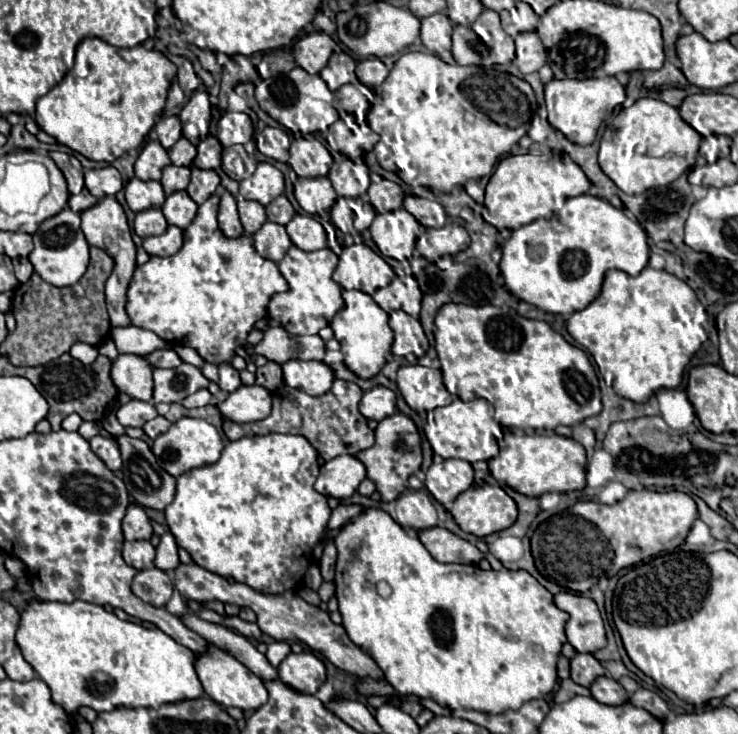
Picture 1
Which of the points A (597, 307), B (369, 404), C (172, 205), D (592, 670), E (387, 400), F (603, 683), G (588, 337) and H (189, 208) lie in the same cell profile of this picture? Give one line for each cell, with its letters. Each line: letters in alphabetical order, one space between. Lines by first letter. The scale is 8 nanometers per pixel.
A G
B E
C H
D
F

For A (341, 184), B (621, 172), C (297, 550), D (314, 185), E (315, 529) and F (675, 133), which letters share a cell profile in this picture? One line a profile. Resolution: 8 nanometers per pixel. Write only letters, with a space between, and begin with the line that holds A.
A
B F
C E
D

